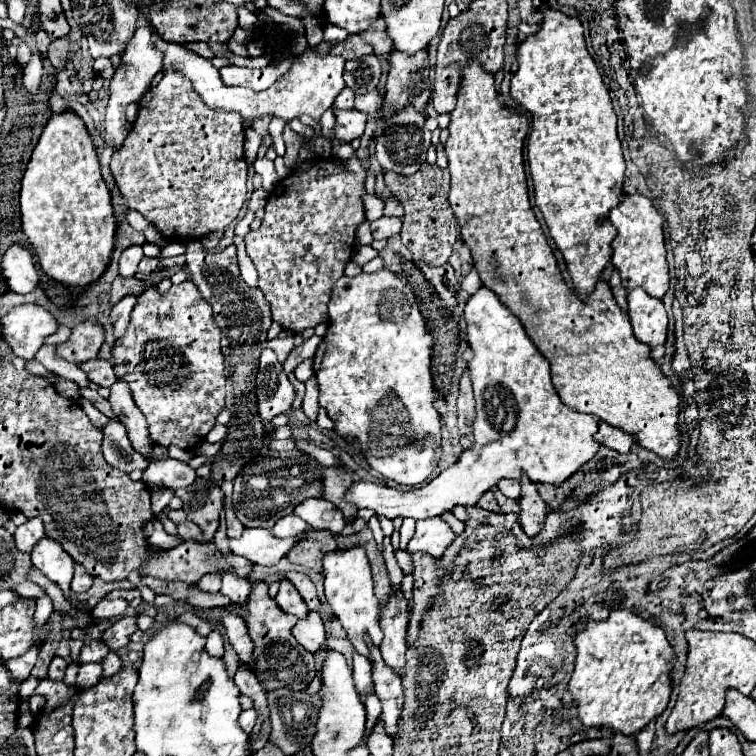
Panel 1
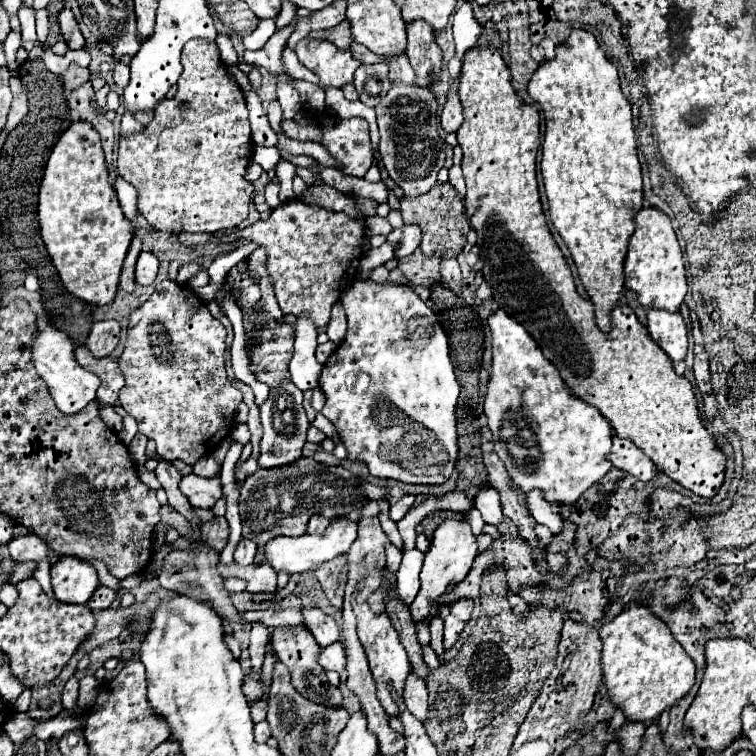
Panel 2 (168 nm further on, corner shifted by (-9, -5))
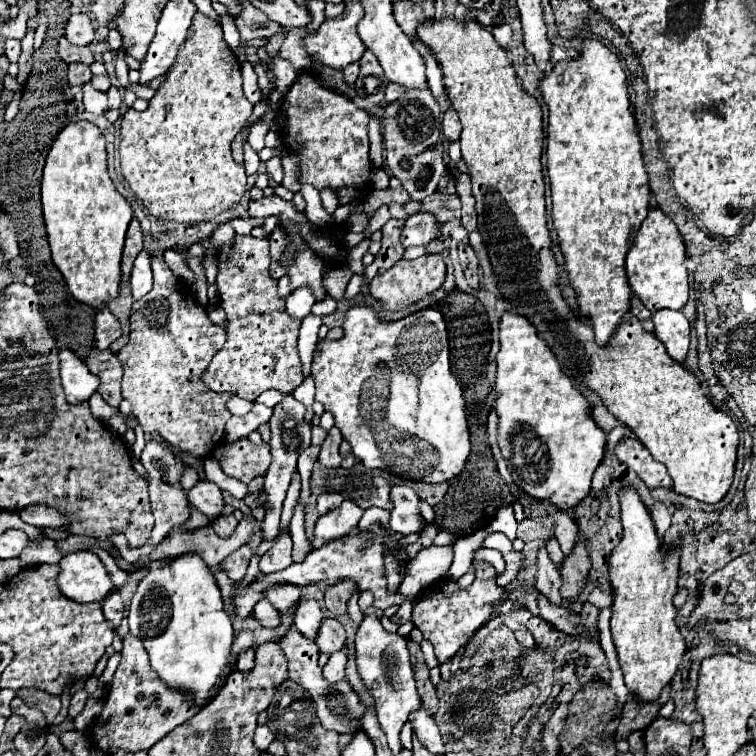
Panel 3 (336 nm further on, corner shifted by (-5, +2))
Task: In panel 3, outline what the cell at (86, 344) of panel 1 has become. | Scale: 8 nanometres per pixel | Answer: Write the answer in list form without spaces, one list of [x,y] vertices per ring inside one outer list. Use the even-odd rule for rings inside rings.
[[[102,309],[98,315],[96,315],[96,333],[94,333],[94,343],[98,349],[108,349],[112,341],[116,341],[122,331],[120,331],[120,321],[108,311],[108,309]]]

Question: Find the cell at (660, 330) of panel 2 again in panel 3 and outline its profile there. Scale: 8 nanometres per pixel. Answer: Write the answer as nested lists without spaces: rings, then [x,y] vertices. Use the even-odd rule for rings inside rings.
[[[658,309],[652,313],[652,321],[654,335],[664,343],[668,355],[674,361],[682,363],[690,345],[690,325],[684,313],[672,309]]]

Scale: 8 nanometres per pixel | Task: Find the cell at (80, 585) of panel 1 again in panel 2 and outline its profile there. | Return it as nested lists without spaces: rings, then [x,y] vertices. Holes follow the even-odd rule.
[[[100,586],[100,588],[94,592],[94,596],[90,598],[88,606],[90,606],[92,610],[106,610],[106,608],[110,608],[110,606],[112,606],[114,598],[116,598],[116,592],[114,592],[112,588]]]

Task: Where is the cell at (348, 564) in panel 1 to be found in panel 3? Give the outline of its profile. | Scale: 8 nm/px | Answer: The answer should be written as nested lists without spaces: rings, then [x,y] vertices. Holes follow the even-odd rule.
[[[364,617],[358,633],[356,633],[356,663],[358,673],[368,687],[370,695],[376,703],[376,715],[382,731],[388,737],[388,745],[394,753],[400,751],[400,727],[406,723],[410,711],[416,711],[420,707],[420,695],[414,685],[414,675],[410,667],[410,653],[406,649],[406,639],[398,633],[388,633],[378,617]]]

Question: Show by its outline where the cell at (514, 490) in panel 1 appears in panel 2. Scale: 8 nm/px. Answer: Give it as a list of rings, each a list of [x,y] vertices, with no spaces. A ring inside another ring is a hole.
[[[532,490],[528,492],[528,508],[532,512],[532,516],[538,520],[538,524],[544,524],[550,528],[552,534],[560,534],[564,520],[560,516],[560,512],[542,498],[540,490]]]

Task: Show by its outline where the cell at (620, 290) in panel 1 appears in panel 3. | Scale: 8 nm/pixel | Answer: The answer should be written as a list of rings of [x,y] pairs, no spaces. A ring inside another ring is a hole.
[[[632,295],[632,299],[630,299],[630,313],[634,315],[634,317],[638,317],[640,319],[640,323],[642,323],[642,327],[646,329],[646,331],[652,331],[654,329],[654,325],[652,325],[652,319],[650,319],[650,311],[640,303],[640,299],[636,297],[636,295]]]

